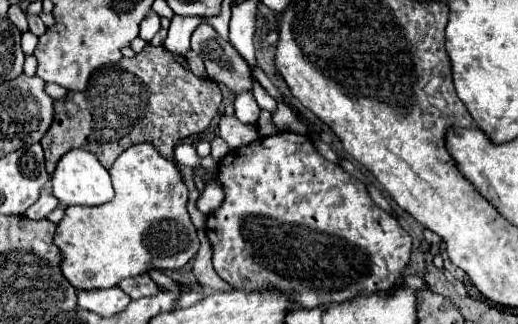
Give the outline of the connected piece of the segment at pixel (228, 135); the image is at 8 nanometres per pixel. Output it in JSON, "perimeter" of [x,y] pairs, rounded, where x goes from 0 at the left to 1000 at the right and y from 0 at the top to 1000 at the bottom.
{"perimeter":[[[431,355],[423,373],[423,417],[438,435],[438,448],[446,460],[461,460],[469,448],[481,448],[488,429],[496,429],[500,417],[492,410],[492,398],[469,386],[454,355]]]}

